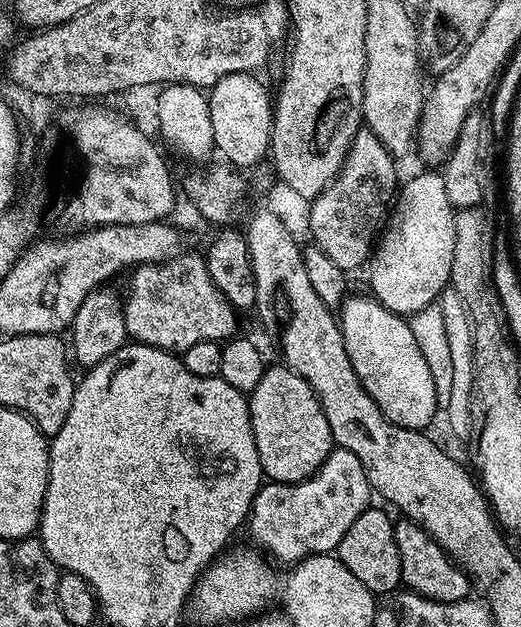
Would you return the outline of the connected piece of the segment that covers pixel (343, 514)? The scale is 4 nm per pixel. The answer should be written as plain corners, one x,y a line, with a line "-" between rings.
333,446
326,461
322,461
322,465
308,479
297,483
265,482
254,497
252,510
248,512
246,531
252,534
251,542
265,556
271,557
277,564
288,563
280,565
295,565
312,555
335,552
342,537
346,537
346,529
350,529
350,525
358,521
360,514
368,510
373,499
374,492
368,484
366,469
362,469
362,461
358,461
358,457
350,453
350,449

